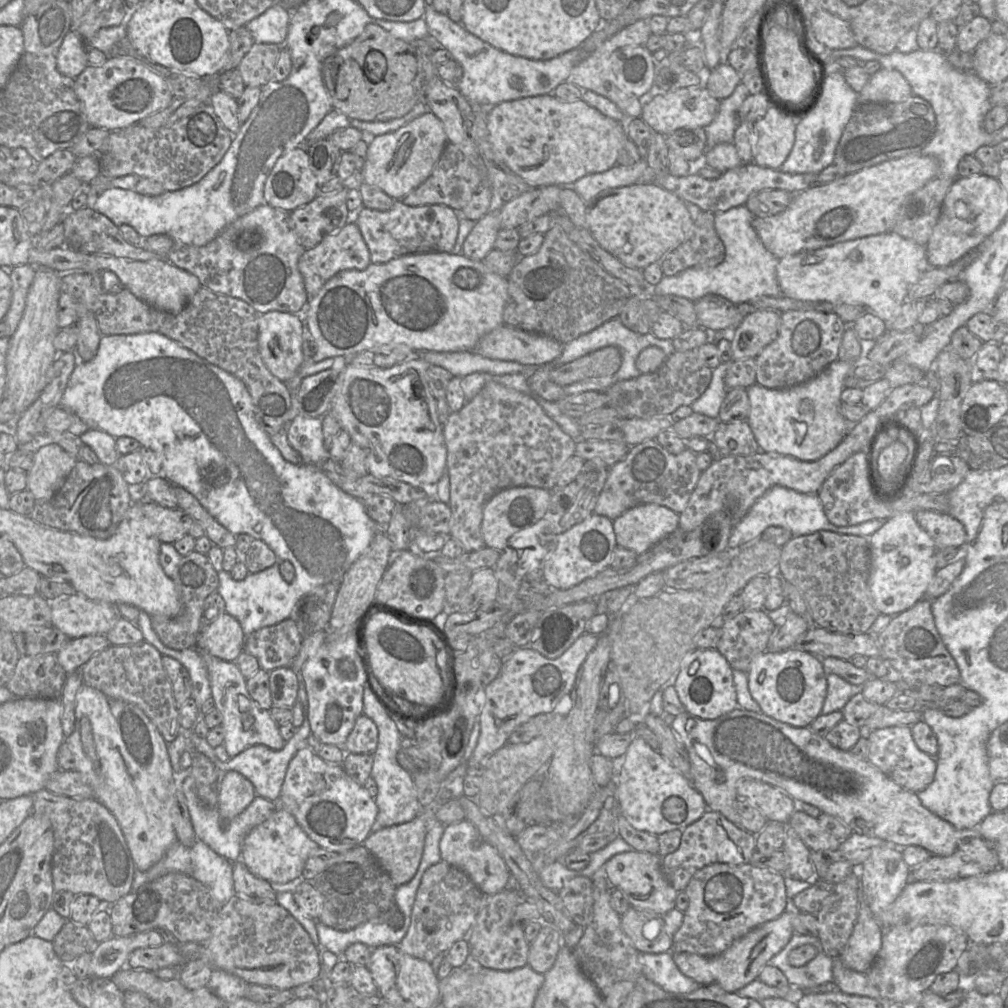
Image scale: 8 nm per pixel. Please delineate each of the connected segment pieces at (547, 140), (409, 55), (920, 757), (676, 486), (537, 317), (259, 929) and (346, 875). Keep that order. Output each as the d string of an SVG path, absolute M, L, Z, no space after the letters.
M552 93L504 101L491 106L486 115L486 123L489 132L489 140L496 156L533 188L547 185L557 185L561 187L570 186L586 175L609 170L617 164L619 152L623 147L625 140L629 139L625 124L602 114L598 109L592 107L582 99L573 102L564 102L555 97Z
M375 24L366 25L362 34L328 56L322 65L322 79L333 109L350 120L388 121L406 115L424 100L423 78L422 52Z
M891 726L868 733L870 750L868 761L902 788L919 793L934 780L936 758L921 751L914 742L910 726Z
M655 439L646 440L631 446L623 459L610 466L593 513L614 520L636 505L651 503L665 506L680 514L686 508L701 473L693 451L685 449L675 455Z
M553 225L544 234L538 252L521 257L507 279L508 299L503 312L504 324L551 337L561 344L618 318L632 296L626 283L605 271L571 241L558 225Z
M232 896L219 911L217 924L209 940L200 946L195 958L205 960L214 969L220 969L238 976L248 984L292 989L317 979L321 974L320 951L310 935L293 915L280 904L255 903Z
M362 844L339 852L336 862L309 881L324 898L319 921L345 931L366 922L387 923L394 928L403 924L395 899L398 888L380 861Z

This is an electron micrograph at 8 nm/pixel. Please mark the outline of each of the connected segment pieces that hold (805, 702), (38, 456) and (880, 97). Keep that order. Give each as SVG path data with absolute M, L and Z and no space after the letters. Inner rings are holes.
M796 648L759 654L748 670L749 690L762 713L795 727L809 727L822 714L827 696L827 672L821 658Z
M49 444L39 448L34 453L33 465L27 471L27 490L29 490L36 501L49 500L62 486L76 464L77 459L62 449L57 444Z
M881 68L859 92L860 102L899 103L913 95L912 87L897 70Z

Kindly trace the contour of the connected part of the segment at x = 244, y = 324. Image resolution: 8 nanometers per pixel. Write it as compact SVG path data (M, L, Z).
M203 286L178 313L159 310L127 288L117 294L103 292L98 298L95 312L102 335L160 333L240 379L251 395L260 428L271 436L290 423L297 415L297 410L292 406L293 392L268 370L262 360L258 342L260 315L247 302Z

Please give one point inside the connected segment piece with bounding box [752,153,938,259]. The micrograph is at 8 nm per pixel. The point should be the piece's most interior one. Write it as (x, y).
(863, 203)

